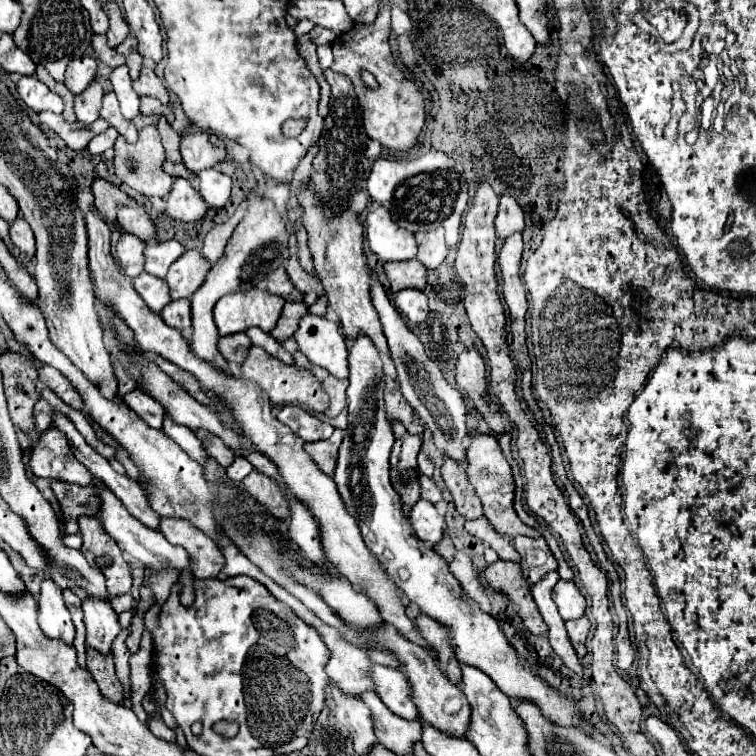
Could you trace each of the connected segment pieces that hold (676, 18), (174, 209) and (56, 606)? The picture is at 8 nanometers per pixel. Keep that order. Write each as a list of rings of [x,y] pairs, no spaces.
[[[664,11],[658,15],[658,37],[665,44],[678,40],[686,27],[686,15],[678,11]]]
[[[176,179],[164,201],[166,215],[176,221],[196,221],[208,211],[208,205],[200,197],[200,193],[190,187],[188,179]]]
[[[52,579],[42,581],[40,601],[38,601],[38,623],[46,637],[72,645],[74,623],[62,601],[62,589]]]

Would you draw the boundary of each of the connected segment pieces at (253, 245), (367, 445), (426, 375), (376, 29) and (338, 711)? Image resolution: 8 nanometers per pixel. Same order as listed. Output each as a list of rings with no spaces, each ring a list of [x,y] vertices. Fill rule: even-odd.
[[[254,193],[248,197],[250,207],[244,215],[244,219],[236,225],[232,239],[226,245],[224,257],[210,269],[210,273],[206,275],[204,285],[192,295],[192,327],[194,327],[194,335],[190,341],[190,351],[210,363],[214,369],[220,369],[222,373],[230,373],[228,363],[224,361],[224,357],[220,357],[218,349],[216,349],[216,341],[218,341],[218,329],[214,325],[212,319],[212,309],[216,305],[216,301],[228,293],[234,291],[244,291],[244,289],[252,289],[258,285],[258,281],[262,281],[268,273],[272,273],[272,269],[280,267],[288,257],[290,257],[290,233],[286,229],[286,225],[282,223],[276,207],[272,201],[266,201],[262,197],[256,197]]]
[[[358,337],[354,341],[354,345],[350,347],[350,355],[348,355],[348,363],[350,363],[350,385],[348,385],[348,429],[344,431],[344,441],[340,445],[338,451],[338,465],[336,465],[336,473],[334,473],[334,481],[338,485],[338,491],[342,495],[342,501],[348,509],[348,513],[352,513],[352,517],[358,521],[360,531],[362,531],[362,539],[366,543],[366,547],[370,549],[370,553],[374,553],[374,557],[384,565],[384,569],[388,569],[388,577],[398,585],[398,589],[406,595],[406,599],[416,605],[420,609],[420,613],[432,617],[434,621],[438,621],[440,625],[446,627],[448,635],[450,635],[450,645],[456,653],[456,659],[460,663],[468,663],[480,671],[484,671],[508,697],[512,699],[530,699],[534,703],[538,703],[538,707],[542,709],[542,713],[546,717],[550,717],[550,721],[556,721],[556,725],[576,725],[582,727],[584,733],[590,733],[590,725],[582,721],[582,715],[576,707],[576,703],[558,693],[552,687],[546,687],[540,679],[536,679],[532,673],[526,673],[520,665],[518,665],[518,657],[514,653],[514,649],[510,647],[510,643],[506,641],[504,633],[498,627],[498,621],[484,613],[480,609],[480,605],[468,597],[460,583],[454,579],[454,575],[448,571],[448,563],[436,555],[432,551],[430,545],[424,545],[424,541],[420,541],[410,525],[410,521],[404,517],[402,513],[402,501],[400,495],[396,493],[396,489],[390,483],[388,477],[388,457],[394,445],[394,435],[392,435],[392,427],[390,421],[384,413],[384,373],[382,373],[382,357],[380,353],[376,353],[376,347],[372,345],[372,341],[368,341],[368,337]]]
[[[372,275],[372,297],[374,297],[374,307],[380,315],[382,327],[384,327],[384,335],[388,339],[388,347],[390,347],[390,355],[394,359],[396,371],[398,371],[398,383],[400,383],[400,391],[406,397],[406,401],[410,403],[410,407],[416,411],[416,415],[420,417],[420,421],[432,431],[434,435],[434,443],[440,451],[444,451],[444,455],[454,457],[456,461],[462,463],[462,455],[464,455],[464,443],[462,439],[466,437],[468,429],[466,429],[466,405],[464,399],[460,395],[458,389],[454,389],[450,383],[446,383],[446,379],[442,377],[442,371],[436,367],[436,363],[426,355],[424,345],[420,343],[420,339],[404,325],[400,313],[394,309],[394,305],[388,301],[382,285],[378,283],[376,275]]]
[[[384,7],[378,11],[378,17],[372,27],[356,25],[348,33],[334,39],[334,43],[332,43],[334,63],[330,69],[352,79],[356,97],[362,105],[362,119],[364,119],[364,129],[368,133],[368,137],[374,141],[380,141],[388,149],[404,151],[404,149],[410,149],[416,145],[416,139],[424,127],[424,117],[426,117],[424,99],[422,99],[418,87],[414,85],[414,81],[406,79],[404,73],[394,65],[388,37],[390,37],[390,7]],[[364,69],[376,77],[376,81],[378,81],[376,91],[370,91],[362,83],[360,71],[364,71]]]
[[[332,679],[328,681],[328,687],[336,703],[334,717],[338,725],[346,727],[348,733],[352,735],[356,753],[364,753],[368,745],[376,743],[376,735],[372,731],[372,715],[368,713],[368,707],[362,703],[358,695],[346,695],[344,691],[340,691]]]

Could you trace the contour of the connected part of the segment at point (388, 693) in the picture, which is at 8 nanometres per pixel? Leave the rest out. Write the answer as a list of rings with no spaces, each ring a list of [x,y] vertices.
[[[370,663],[370,677],[376,685],[376,695],[382,699],[382,703],[404,719],[418,719],[418,709],[408,701],[408,693],[404,689],[408,687],[408,681],[404,681],[404,673],[398,669]]]

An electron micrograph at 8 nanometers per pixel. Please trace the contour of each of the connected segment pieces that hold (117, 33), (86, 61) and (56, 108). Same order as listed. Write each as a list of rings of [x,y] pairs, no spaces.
[[[116,1],[104,3],[102,9],[104,9],[104,13],[106,13],[108,19],[110,19],[110,29],[108,29],[108,33],[106,33],[108,45],[110,45],[110,47],[118,47],[118,45],[128,37],[128,33],[130,33],[128,23],[124,21],[124,17],[122,17]]]
[[[80,57],[70,61],[66,69],[66,81],[64,85],[74,93],[82,93],[92,81],[96,79],[96,59],[92,57]]]
[[[20,77],[16,87],[20,93],[20,99],[36,113],[40,113],[40,111],[62,113],[62,109],[64,109],[62,99],[56,93],[52,93],[44,83],[40,83],[36,77]]]

